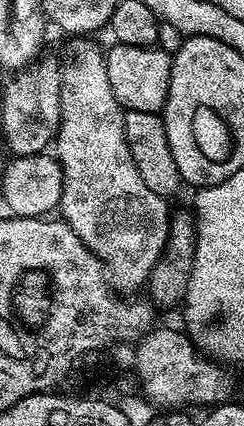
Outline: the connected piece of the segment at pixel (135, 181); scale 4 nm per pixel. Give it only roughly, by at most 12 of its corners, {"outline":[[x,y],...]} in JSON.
{"outline":[[103,49],[62,64],[60,216],[119,293],[149,281],[172,208],[124,138]]}

